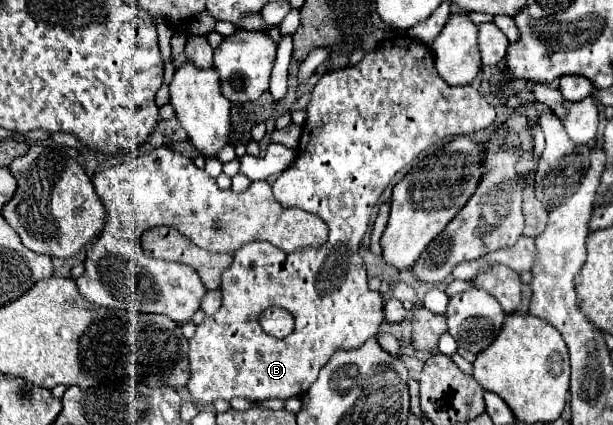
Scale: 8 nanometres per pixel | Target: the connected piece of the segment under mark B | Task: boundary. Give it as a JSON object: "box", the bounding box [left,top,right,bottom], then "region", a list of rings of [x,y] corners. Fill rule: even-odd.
{"box":[187,36,495,406],"region":[[[409,36],[385,40],[375,50],[367,52],[355,66],[331,70],[319,78],[313,88],[307,108],[301,142],[295,162],[277,178],[273,194],[281,206],[303,208],[317,214],[329,228],[329,238],[321,248],[307,246],[285,254],[269,242],[245,244],[233,252],[233,264],[221,276],[221,308],[205,316],[189,340],[191,378],[187,390],[197,406],[209,406],[217,398],[231,400],[233,396],[253,402],[269,398],[303,396],[317,380],[319,370],[337,350],[353,350],[373,338],[383,322],[383,300],[379,292],[371,292],[367,284],[365,264],[359,246],[369,226],[369,216],[387,184],[425,148],[447,138],[475,134],[495,122],[495,108],[471,84],[451,86],[435,68],[433,52],[427,44]],[[265,308],[285,308],[295,318],[293,332],[279,340],[263,332],[259,316]]]}

